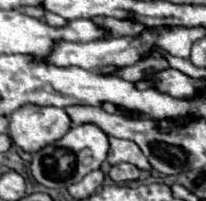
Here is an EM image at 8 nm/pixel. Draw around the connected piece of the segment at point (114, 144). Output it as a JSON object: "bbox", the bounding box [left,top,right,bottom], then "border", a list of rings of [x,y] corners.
{"bbox":[108,138,152,170],"border":[[[110,138],[108,162],[110,162],[112,166],[122,164],[122,162],[130,162],[130,164],[138,166],[140,170],[152,170],[150,162],[148,162],[146,156],[140,152],[140,148],[138,148],[134,142],[122,140],[122,138]]]}

